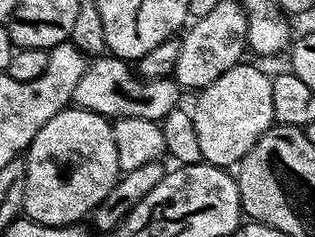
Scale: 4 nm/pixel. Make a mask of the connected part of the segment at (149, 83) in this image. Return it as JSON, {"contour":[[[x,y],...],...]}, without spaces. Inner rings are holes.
{"contour":[[[111,53],[93,58],[84,68],[78,89],[74,89],[75,106],[105,117],[146,117],[146,121],[162,121],[175,107],[181,106],[182,88],[175,78],[145,79],[128,67],[131,67],[129,60],[118,59]]]}

